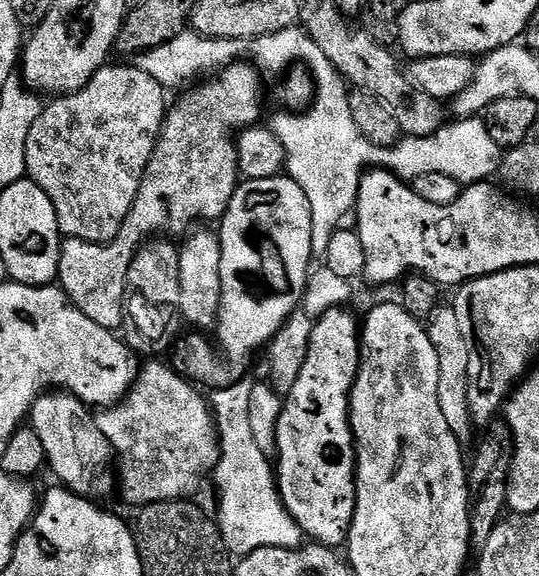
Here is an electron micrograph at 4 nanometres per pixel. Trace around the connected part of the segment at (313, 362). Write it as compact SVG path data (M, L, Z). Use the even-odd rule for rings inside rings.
M345 307L332 309L314 320L299 379L295 379L293 386L287 390L281 406L275 442L275 476L285 509L296 519L306 538L330 547L344 546L348 542L357 498L357 455L353 429L349 426L349 392L353 390L353 380L357 377L357 367L362 359L359 321L347 310Z

